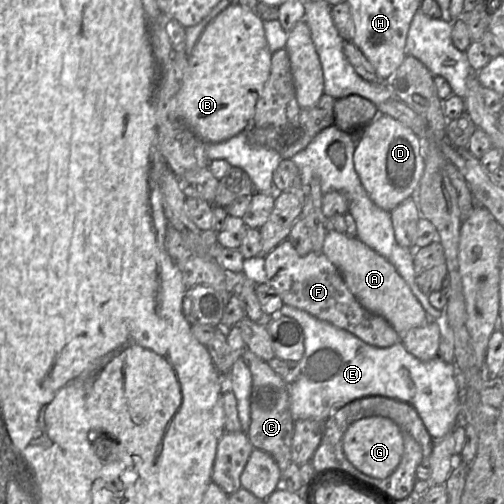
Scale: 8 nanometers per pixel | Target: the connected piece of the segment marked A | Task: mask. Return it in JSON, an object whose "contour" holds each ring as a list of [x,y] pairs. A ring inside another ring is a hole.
{"contour":[[[329,228],[322,252],[339,270],[346,286],[359,303],[368,311],[386,319],[400,336],[431,320],[394,266],[357,237]]]}

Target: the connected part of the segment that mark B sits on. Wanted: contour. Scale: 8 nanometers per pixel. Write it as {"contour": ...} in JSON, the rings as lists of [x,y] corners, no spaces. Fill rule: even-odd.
{"contour":[[[237,2],[229,4],[207,24],[187,56],[187,68],[177,93],[178,117],[204,143],[224,142],[249,129],[257,100],[270,75],[271,57],[263,20]]]}

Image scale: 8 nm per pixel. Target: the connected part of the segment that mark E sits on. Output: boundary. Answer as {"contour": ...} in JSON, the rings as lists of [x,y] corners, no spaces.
{"contour":[[[283,304],[279,313],[296,320],[304,334],[304,355],[298,362],[300,374],[294,383],[288,385],[290,412],[294,421],[312,419],[324,422],[333,412],[349,402],[369,396],[383,396],[413,406],[434,440],[442,439],[460,423],[460,376],[454,364],[445,362],[439,356],[427,362],[420,361],[405,349],[401,341],[387,348],[371,346],[352,333],[289,305]]]}

